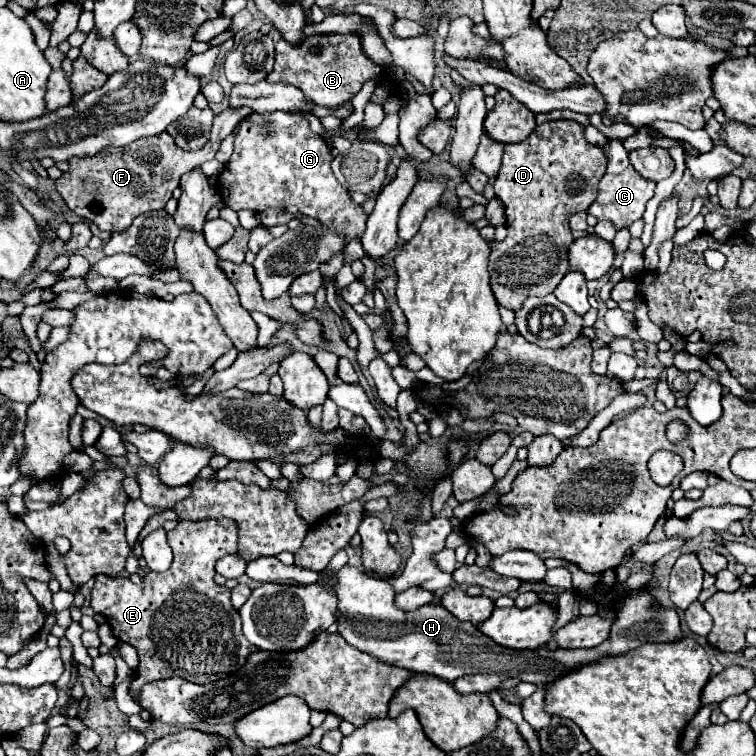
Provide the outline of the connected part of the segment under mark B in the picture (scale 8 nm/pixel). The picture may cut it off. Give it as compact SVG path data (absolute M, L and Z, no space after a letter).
M326 33L304 37L302 43L290 45L280 39L276 43L276 63L272 73L266 77L268 83L288 83L304 91L308 99L326 109L338 109L342 103L352 101L352 97L362 89L366 81L374 81L380 87L390 87L390 95L402 99L402 85L392 77L390 69L374 63L362 51L362 39L358 33Z

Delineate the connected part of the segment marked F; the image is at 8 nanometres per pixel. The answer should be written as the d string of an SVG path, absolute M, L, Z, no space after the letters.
M248 107L224 109L214 118L208 143L196 153L178 149L174 139L164 131L152 139L138 139L136 145L124 147L124 151L108 147L108 151L100 151L100 155L92 155L92 159L72 159L68 171L56 179L56 191L76 215L92 221L98 229L110 233L124 231L134 217L164 209L172 191L178 187L180 177L192 171L192 167L200 167L214 159L221 142L232 133L234 125L250 113L252 109Z

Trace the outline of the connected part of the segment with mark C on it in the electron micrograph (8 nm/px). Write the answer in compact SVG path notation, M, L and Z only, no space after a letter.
M610 139L604 145L604 153L608 153L608 169L606 169L604 177L600 179L598 199L588 207L586 213L594 215L596 219L604 219L604 221L614 223L616 229L624 229L642 217L646 203L654 197L656 183L646 181L644 177L636 175L636 169L632 167L632 163L628 159L628 151L624 151L624 145L620 143L620 139Z

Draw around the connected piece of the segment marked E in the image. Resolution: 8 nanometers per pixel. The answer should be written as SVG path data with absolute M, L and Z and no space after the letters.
M224 517L224 519L206 519L206 521L178 521L176 529L168 531L168 545L170 545L172 551L174 551L174 561L172 561L172 565L170 565L168 571L164 571L164 573L148 573L148 575L142 579L142 583L132 583L130 577L106 577L106 575L98 575L98 577L96 577L96 585L94 585L94 589L92 589L92 609L94 609L94 613L100 613L100 615L106 617L106 621L108 621L108 625L112 627L112 633L114 633L114 637L116 637L118 641L128 643L128 645L132 645L132 647L138 651L140 665L138 665L138 675L136 675L136 679L134 679L134 683L132 683L132 687L130 687L132 695L136 695L142 685L146 685L146 683L150 683L150 681L156 681L156 679L184 677L184 679L188 679L188 681L192 681L192 683L204 683L204 681L224 679L224 677L228 677L228 675L234 675L234 673L246 663L248 655L256 651L256 647L252 647L252 643L248 643L248 639L246 639L244 633L242 633L242 619L240 619L238 611L232 607L232 603L230 603L230 589L220 587L220 585L214 583L214 575L216 575L214 563L216 563L218 559L222 559L224 555L236 553L236 539L238 539L238 537L236 537L236 523L234 523L232 519L226 519L226 517Z

